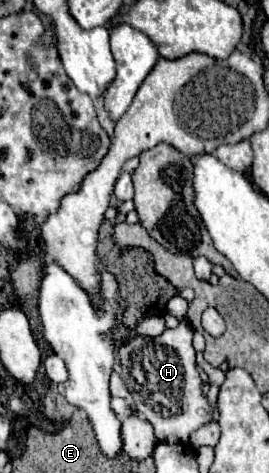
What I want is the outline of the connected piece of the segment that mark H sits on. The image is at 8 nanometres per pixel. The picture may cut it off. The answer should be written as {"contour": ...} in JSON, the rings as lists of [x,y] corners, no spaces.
{"contour":[[[184,319],[178,323],[178,327],[166,329],[158,337],[130,335],[118,347],[122,379],[134,397],[136,411],[150,421],[160,443],[190,445],[190,435],[212,421],[214,409],[202,393],[192,335],[194,331]]]}

